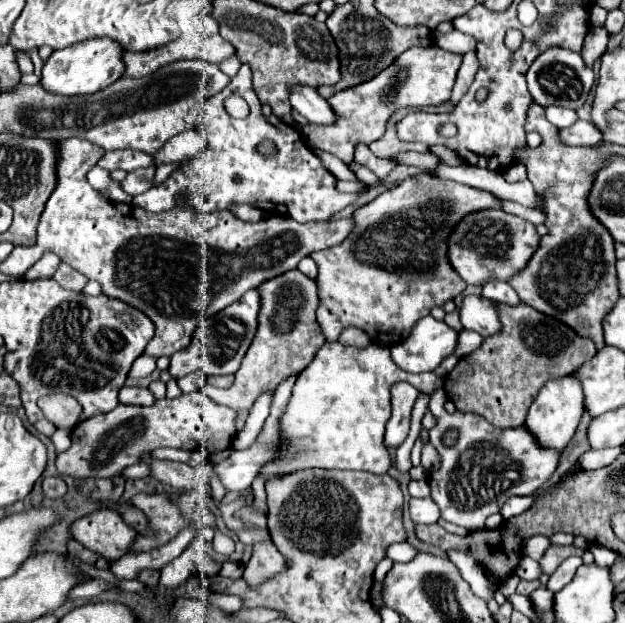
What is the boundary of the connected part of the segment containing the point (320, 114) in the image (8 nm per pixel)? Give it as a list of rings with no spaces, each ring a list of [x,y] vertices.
[[[298,85],[294,93],[290,95],[290,103],[296,111],[300,111],[310,123],[316,125],[334,125],[336,113],[332,111],[330,103],[322,99],[316,89],[310,89],[308,85]]]

